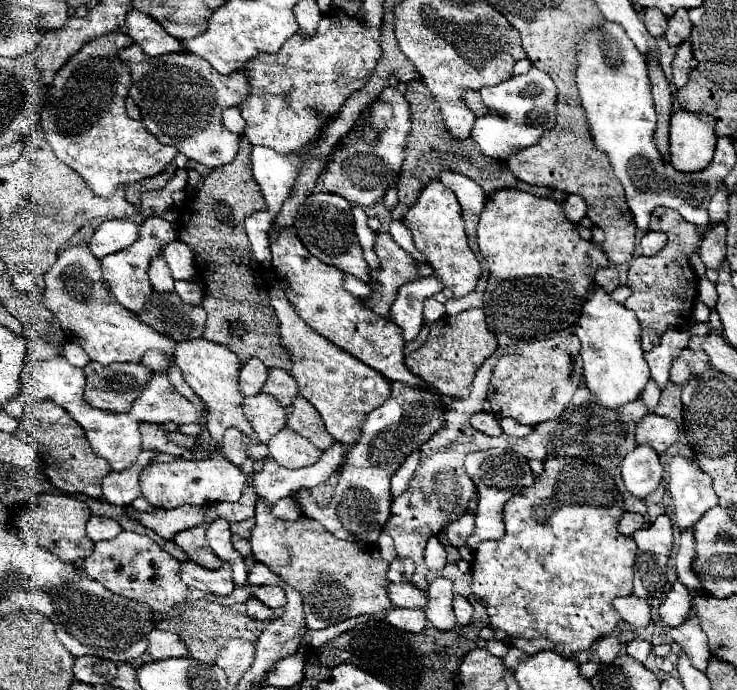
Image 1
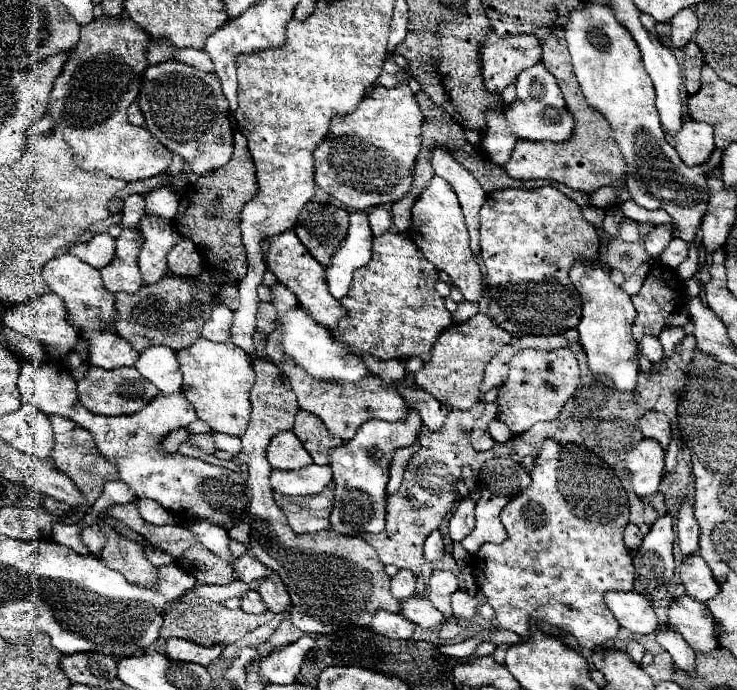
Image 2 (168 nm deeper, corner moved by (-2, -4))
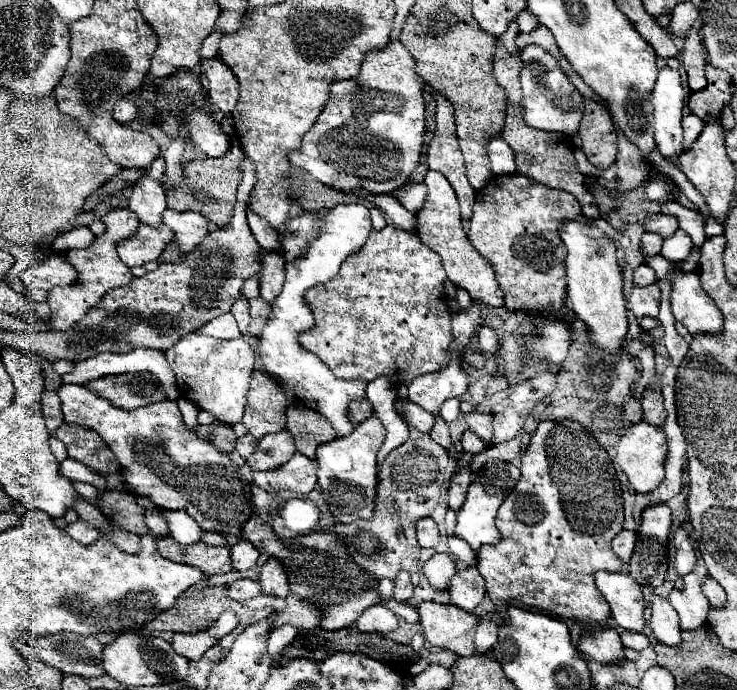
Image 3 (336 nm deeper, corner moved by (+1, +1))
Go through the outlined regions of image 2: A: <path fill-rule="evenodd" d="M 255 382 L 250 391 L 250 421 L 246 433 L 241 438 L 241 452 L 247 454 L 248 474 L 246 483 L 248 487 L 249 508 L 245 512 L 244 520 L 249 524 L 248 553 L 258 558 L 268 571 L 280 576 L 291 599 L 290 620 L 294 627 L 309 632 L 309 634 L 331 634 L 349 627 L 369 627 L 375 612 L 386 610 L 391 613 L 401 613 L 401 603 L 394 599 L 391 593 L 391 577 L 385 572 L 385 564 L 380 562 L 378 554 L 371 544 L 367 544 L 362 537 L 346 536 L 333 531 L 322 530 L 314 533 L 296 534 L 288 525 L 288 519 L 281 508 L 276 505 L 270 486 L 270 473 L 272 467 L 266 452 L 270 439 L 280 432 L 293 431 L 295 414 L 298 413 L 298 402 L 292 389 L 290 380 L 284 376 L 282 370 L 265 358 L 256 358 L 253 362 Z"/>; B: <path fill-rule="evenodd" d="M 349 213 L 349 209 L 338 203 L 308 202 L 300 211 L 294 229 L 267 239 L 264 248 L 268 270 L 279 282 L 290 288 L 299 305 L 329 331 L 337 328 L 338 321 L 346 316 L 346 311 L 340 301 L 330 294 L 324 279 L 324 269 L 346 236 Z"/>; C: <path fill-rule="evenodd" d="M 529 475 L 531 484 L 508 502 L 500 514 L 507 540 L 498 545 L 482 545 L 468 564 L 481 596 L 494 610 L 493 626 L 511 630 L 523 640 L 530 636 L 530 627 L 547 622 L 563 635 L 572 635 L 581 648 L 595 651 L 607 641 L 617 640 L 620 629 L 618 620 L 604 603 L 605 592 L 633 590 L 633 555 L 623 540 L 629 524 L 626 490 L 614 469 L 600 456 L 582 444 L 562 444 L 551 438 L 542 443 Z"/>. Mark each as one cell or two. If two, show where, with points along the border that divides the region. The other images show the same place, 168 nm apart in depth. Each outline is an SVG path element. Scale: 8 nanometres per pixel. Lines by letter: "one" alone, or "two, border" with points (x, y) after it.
A: one
B: two, border (293, 230), (305, 248), (325, 266)
C: one

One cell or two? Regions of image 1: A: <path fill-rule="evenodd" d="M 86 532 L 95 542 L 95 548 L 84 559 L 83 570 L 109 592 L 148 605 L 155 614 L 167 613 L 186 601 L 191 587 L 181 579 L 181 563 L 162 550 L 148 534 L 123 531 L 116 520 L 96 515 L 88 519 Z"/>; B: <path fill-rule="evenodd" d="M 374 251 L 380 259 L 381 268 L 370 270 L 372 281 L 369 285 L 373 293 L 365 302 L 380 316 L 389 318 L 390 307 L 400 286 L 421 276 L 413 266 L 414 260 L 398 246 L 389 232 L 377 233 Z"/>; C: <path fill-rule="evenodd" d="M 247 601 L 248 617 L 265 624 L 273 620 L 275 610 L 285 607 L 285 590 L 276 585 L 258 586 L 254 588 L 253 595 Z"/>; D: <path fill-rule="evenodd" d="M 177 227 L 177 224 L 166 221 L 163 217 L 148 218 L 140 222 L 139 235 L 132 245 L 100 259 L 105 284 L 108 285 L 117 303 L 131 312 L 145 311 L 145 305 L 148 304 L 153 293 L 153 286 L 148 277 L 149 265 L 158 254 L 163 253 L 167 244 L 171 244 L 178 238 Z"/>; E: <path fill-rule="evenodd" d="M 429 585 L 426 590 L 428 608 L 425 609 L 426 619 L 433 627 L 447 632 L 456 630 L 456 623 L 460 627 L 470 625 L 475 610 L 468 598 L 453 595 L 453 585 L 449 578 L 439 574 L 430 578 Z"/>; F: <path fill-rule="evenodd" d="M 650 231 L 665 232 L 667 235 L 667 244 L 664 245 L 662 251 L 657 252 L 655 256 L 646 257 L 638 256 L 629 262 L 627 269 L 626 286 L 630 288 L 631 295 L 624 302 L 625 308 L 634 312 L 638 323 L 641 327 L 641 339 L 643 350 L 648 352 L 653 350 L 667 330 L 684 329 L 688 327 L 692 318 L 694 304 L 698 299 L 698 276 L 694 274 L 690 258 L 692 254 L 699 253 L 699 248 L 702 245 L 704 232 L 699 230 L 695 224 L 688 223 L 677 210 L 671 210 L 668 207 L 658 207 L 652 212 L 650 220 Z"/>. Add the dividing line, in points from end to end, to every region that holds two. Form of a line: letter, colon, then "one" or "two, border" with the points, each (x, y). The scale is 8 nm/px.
A: two, border (123, 531), (120, 531), (110, 539), (103, 539), (95, 543)
B: one
C: two, border (252, 596), (263, 603), (274, 610)
D: one
E: two, border (453, 595), (452, 610), (457, 622)
F: one

